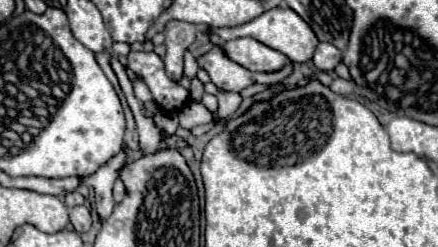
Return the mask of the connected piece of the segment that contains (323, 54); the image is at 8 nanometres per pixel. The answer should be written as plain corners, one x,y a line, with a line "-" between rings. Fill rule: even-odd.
319,43
313,53
313,65
325,73
333,73
335,65
341,61
341,51
331,43

